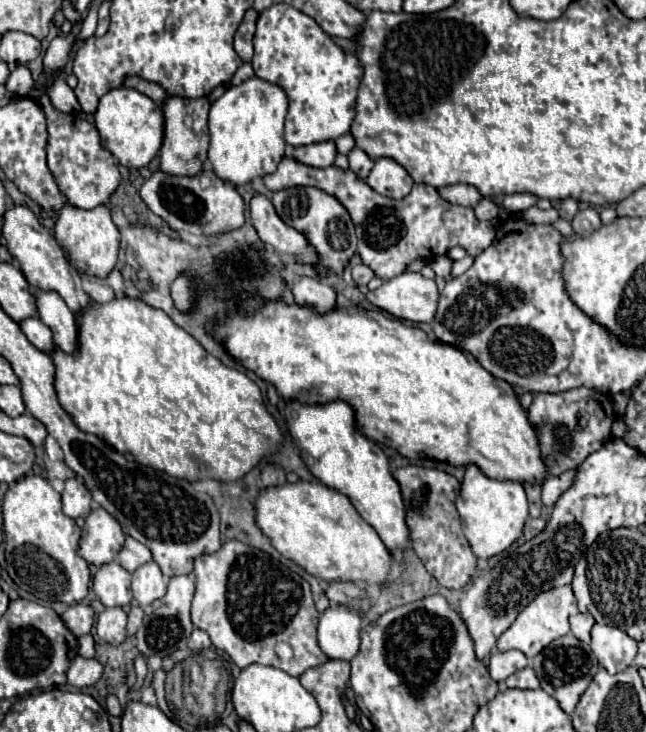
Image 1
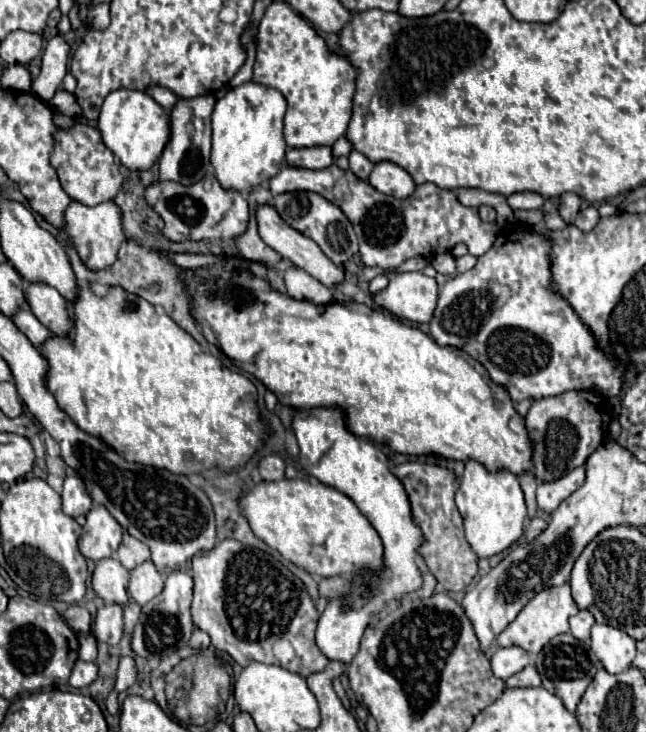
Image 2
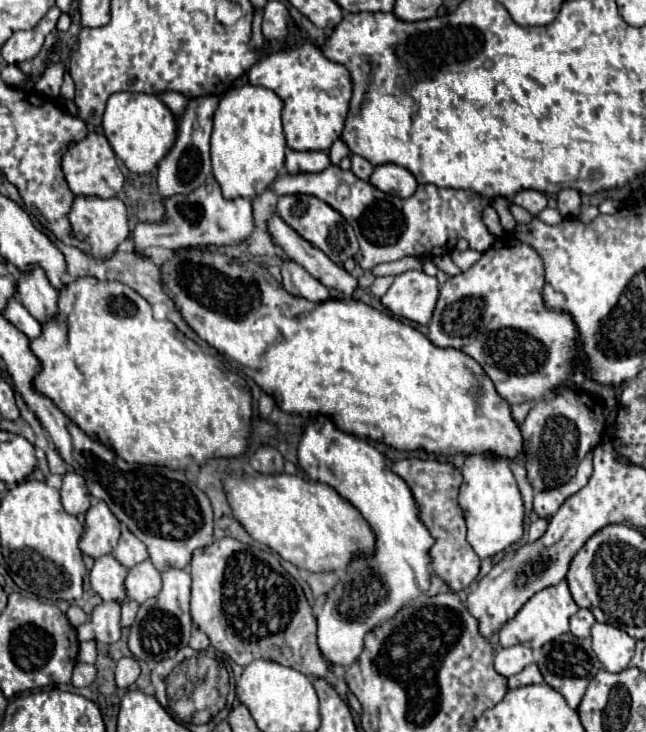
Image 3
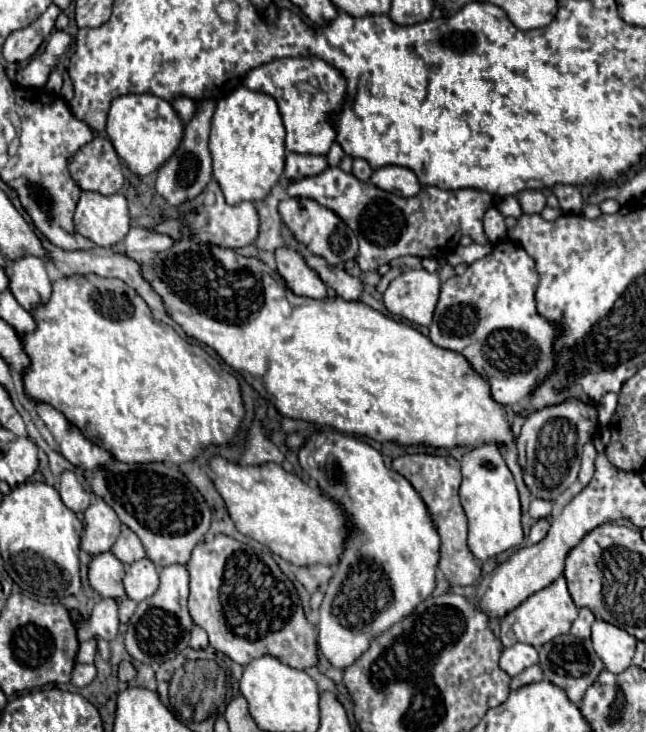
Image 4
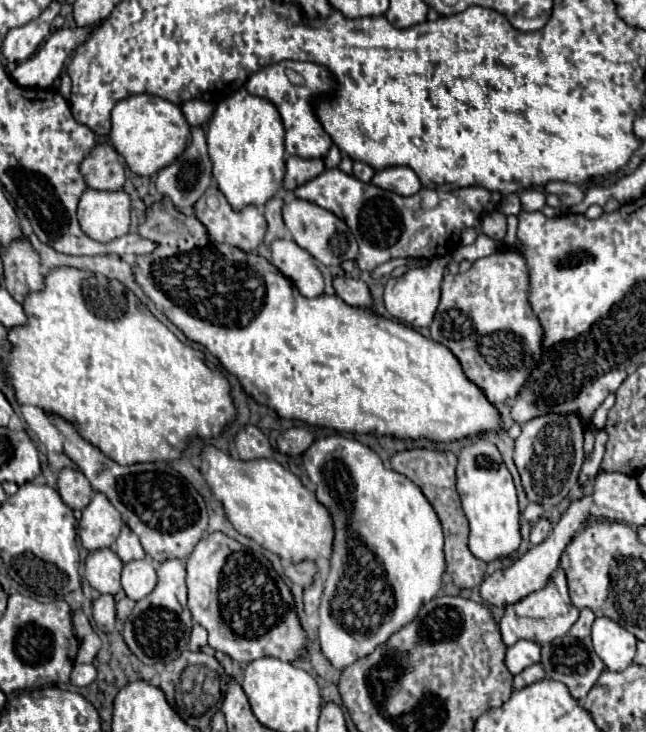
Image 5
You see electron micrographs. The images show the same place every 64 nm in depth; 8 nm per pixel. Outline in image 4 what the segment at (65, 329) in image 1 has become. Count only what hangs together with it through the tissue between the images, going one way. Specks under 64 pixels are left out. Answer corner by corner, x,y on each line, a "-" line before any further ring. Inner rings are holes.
22,256
10,260
10,292
18,304
26,310
32,310
40,302
46,302
52,292
52,282
46,274
44,260
38,256

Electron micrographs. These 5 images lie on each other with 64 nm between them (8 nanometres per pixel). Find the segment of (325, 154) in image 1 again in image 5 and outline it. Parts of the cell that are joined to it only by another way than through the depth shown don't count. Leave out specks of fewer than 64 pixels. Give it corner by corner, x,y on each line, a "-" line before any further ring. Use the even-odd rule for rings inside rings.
290,156
286,160
286,178
284,178
284,188
292,192
298,188
298,184
306,184
306,180
312,180
314,176
324,172
324,162
318,160
302,160
296,156

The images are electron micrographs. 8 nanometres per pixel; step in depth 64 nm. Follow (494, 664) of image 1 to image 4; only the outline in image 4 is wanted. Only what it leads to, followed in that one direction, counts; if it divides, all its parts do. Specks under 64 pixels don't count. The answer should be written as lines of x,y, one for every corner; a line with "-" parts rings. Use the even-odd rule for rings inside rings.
514,644
510,648
504,648
502,656
500,656
500,668
508,674
508,676
516,676
520,674
524,668
532,666
538,662
538,652
534,646
530,644

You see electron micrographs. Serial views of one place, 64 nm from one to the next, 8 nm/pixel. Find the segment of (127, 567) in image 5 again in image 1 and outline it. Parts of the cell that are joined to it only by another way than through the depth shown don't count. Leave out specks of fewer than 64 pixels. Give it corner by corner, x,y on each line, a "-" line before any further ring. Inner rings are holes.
146,562
132,572
132,594
136,602
144,608
146,604
162,598
166,594
166,578
156,562

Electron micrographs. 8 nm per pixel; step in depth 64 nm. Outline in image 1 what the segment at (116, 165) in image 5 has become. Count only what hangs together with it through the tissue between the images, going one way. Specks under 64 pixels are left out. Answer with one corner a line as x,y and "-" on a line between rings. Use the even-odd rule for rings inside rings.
40,96
38,102
48,120
48,168
52,170
60,192
68,198
68,204
86,210
106,204
120,184
120,172
114,164
114,156
100,144
96,126
74,114
64,114
52,108
48,96

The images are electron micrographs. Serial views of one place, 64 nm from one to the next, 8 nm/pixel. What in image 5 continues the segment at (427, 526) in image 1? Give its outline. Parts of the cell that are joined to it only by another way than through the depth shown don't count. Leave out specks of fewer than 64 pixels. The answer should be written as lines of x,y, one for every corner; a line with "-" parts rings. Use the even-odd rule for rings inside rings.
426,448
402,450
390,458
390,466
392,466
392,470
406,474
406,478
410,478
416,486
420,486
424,496
434,506
434,510
442,522
444,538
446,538
446,546
444,546
446,572
452,576
454,584
458,588
478,586
484,578
486,564
482,560
478,560
468,548
468,520
462,512
460,496
456,492
456,456
452,452
446,452
446,450
426,450

